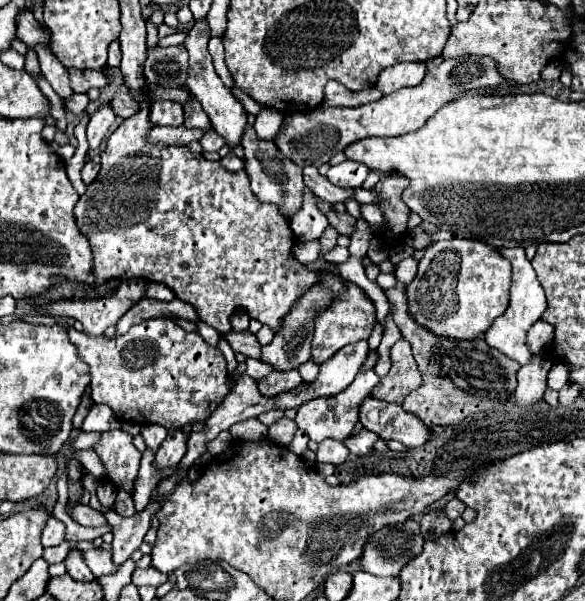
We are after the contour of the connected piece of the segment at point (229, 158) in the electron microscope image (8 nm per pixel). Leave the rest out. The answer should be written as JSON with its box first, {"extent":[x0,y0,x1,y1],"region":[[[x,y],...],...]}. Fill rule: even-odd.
{"extent":[219,152,243,172],"region":[[[230,152],[227,156],[222,157],[219,160],[219,163],[221,164],[221,166],[227,168],[231,172],[237,172],[237,170],[243,168],[242,160],[232,152]]]}

